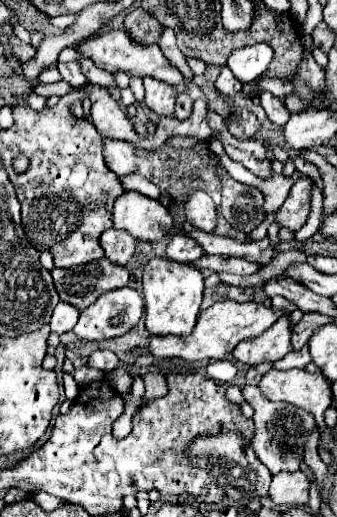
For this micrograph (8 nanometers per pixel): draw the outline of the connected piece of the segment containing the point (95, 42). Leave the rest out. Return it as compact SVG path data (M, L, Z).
M115 29L115 31L109 31L109 33L103 33L99 37L93 37L91 41L87 43L81 43L79 45L79 51L87 57L91 57L97 67L109 71L109 73L115 73L115 71L123 71L127 75L137 75L137 77L155 77L163 83L169 83L173 87L179 87L183 89L185 85L185 77L183 73L173 65L169 63L169 59L161 53L161 49L157 45L139 45L137 41L131 41L131 37L127 37L127 31L123 29Z

